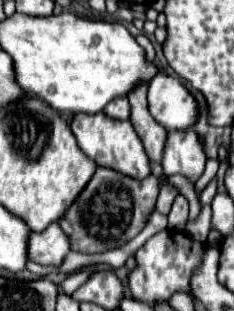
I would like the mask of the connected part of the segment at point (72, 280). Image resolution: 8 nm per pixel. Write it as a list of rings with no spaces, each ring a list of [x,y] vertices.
[[[78,270],[78,272],[70,274],[60,286],[62,286],[62,290],[64,290],[66,294],[72,294],[74,290],[78,290],[78,288],[88,280],[88,276],[90,276],[90,272],[86,272],[86,270]]]

